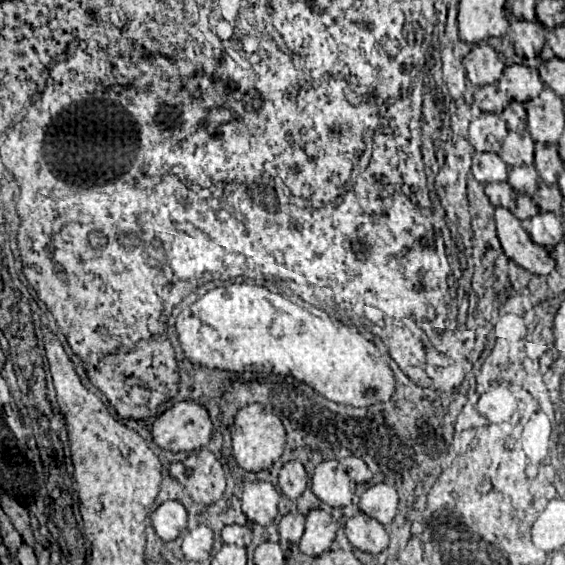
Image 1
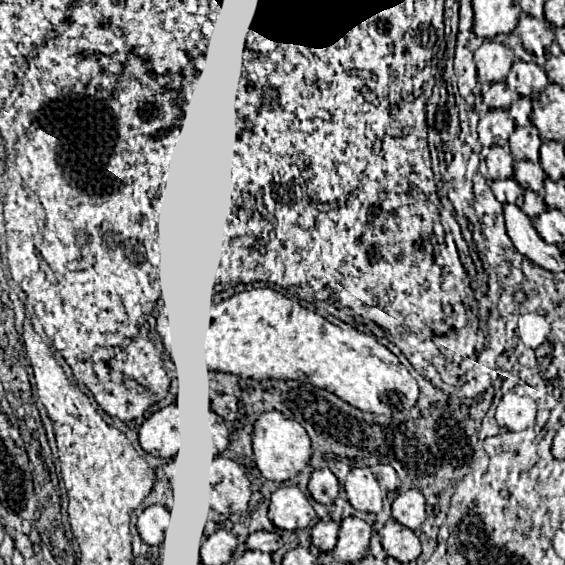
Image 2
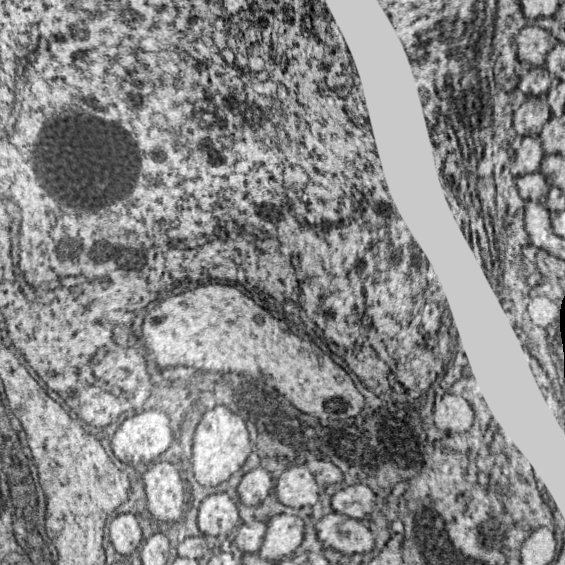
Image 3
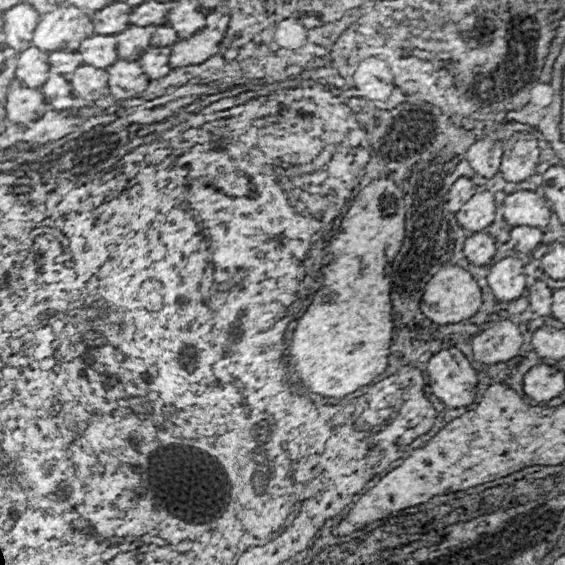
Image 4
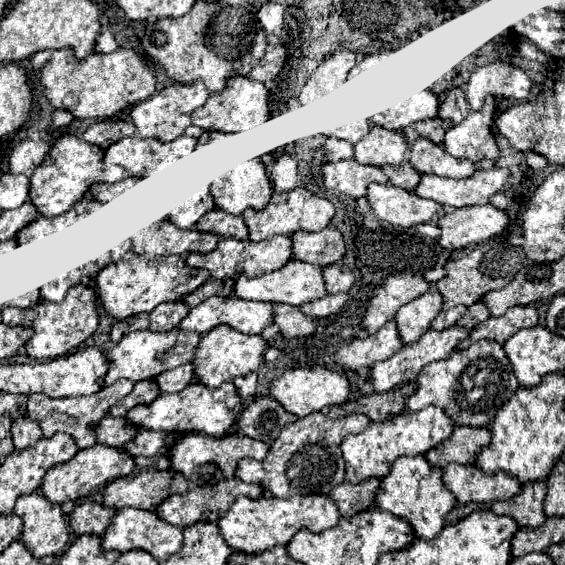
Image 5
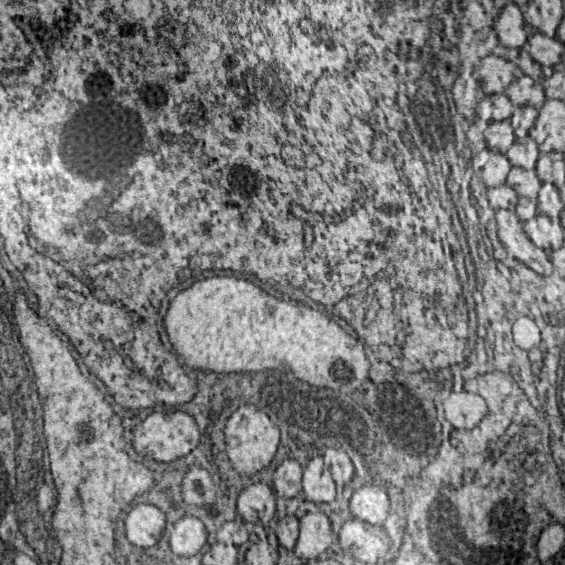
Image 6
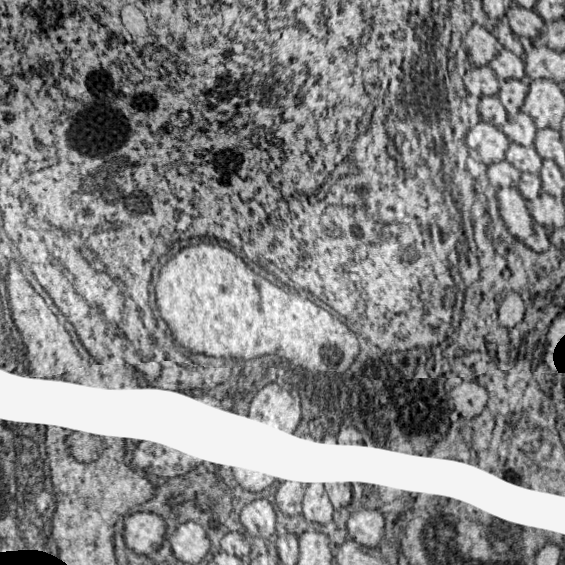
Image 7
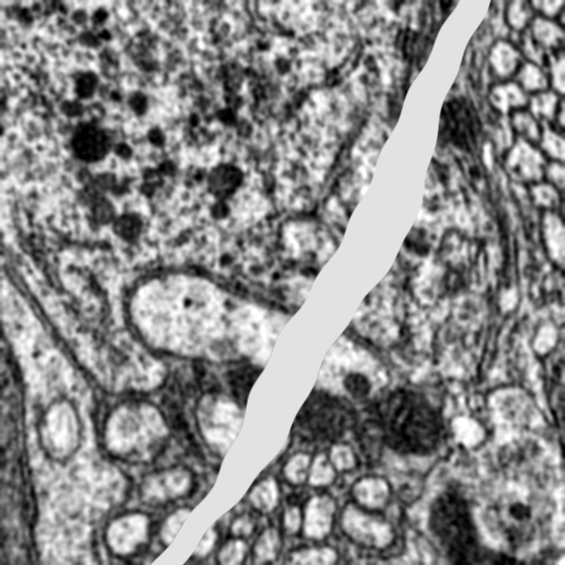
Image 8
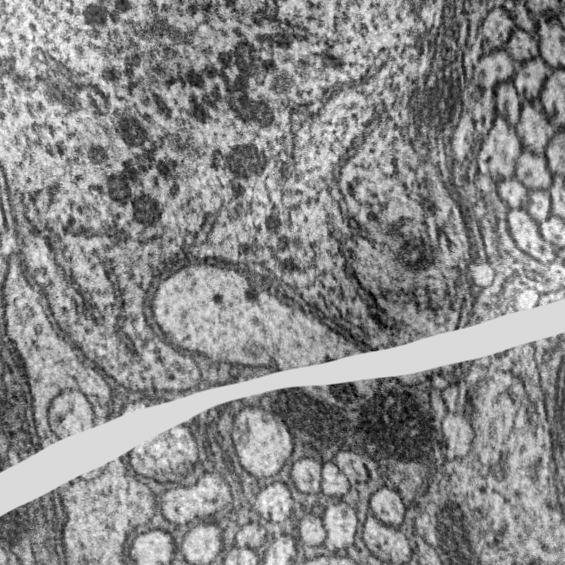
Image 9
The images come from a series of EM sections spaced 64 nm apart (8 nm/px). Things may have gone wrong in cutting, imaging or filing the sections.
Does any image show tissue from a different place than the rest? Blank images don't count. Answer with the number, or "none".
5

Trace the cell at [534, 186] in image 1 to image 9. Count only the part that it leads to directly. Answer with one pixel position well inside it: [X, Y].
[534, 172]

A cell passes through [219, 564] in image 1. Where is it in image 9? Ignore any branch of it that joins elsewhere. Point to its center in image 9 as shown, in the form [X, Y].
[239, 563]

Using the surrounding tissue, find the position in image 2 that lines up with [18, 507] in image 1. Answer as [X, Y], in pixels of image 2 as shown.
[9, 509]

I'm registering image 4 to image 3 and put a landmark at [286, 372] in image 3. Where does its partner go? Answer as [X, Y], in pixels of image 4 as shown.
[372, 258]

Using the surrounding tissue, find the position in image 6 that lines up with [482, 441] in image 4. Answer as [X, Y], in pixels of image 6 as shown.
[93, 451]

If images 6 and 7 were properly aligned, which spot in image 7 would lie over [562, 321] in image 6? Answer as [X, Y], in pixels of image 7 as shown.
[548, 301]

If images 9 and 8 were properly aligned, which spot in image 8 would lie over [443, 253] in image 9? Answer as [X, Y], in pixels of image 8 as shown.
[479, 274]

